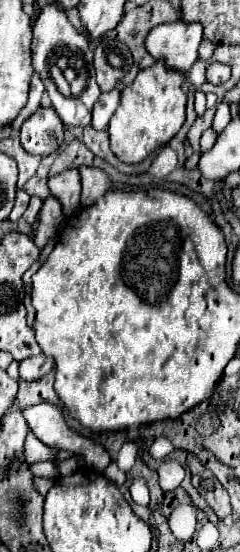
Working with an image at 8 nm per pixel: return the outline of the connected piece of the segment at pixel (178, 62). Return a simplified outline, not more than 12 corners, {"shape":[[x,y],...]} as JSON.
{"shape":[[200,22],[156,26],[146,50],[188,72],[204,38]]}

